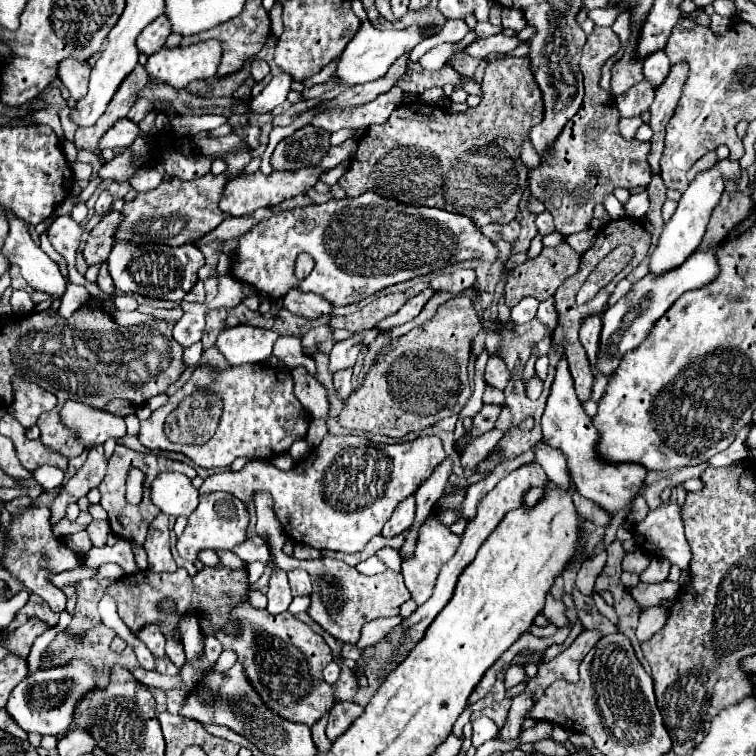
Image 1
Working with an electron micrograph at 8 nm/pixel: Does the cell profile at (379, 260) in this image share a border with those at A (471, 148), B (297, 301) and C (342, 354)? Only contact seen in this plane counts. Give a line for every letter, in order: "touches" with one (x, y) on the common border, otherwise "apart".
A: touches (417, 205)
B: touches (309, 292)
C: apart

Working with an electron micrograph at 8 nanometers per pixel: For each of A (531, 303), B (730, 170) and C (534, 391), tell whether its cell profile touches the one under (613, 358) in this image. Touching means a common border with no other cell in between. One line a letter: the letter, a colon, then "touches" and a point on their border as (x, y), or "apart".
A: apart
B: touches (672, 269)
C: apart

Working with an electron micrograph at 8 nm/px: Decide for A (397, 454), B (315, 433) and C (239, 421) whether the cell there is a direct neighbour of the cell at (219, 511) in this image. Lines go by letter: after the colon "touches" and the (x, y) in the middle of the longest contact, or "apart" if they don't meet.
A: touches (226, 492)
B: apart
C: apart

